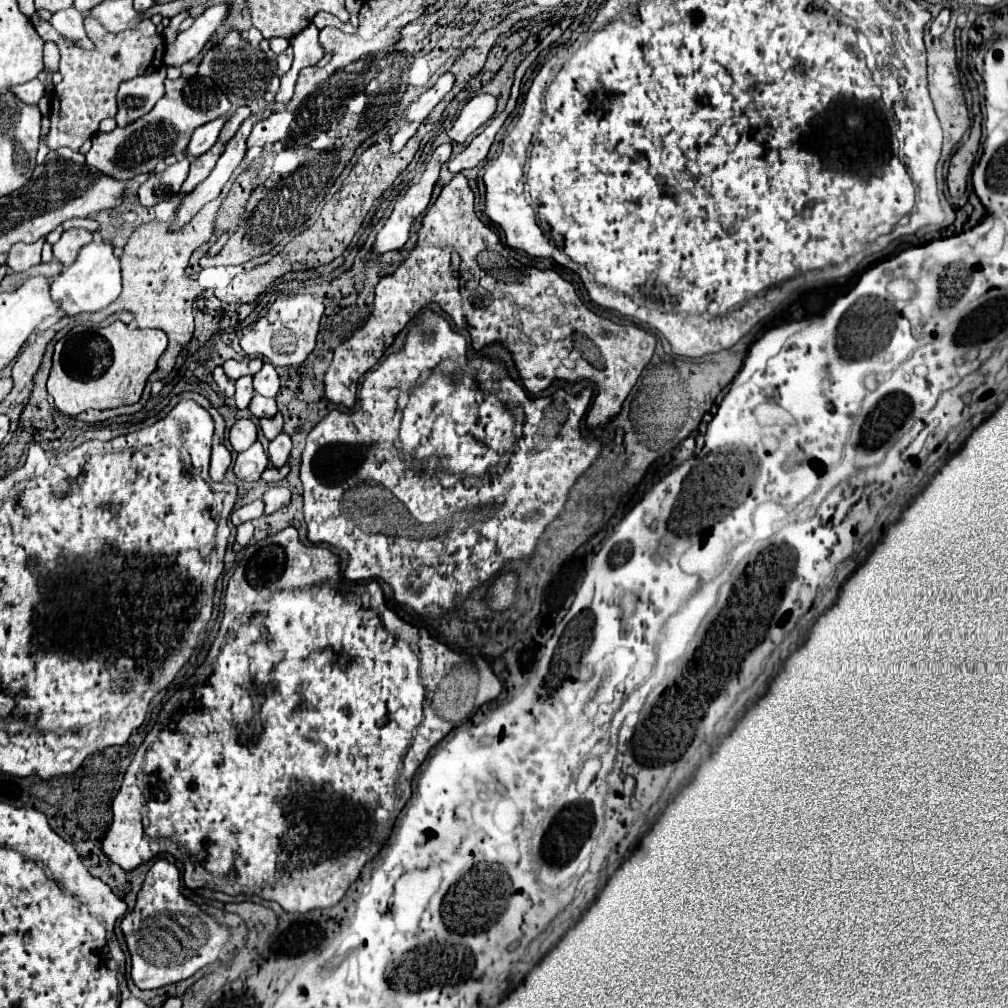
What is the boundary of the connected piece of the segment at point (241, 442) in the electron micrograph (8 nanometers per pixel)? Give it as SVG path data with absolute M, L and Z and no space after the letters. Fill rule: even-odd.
M240 419L230 429L230 443L234 451L244 451L256 441L256 435L258 435L258 427L250 419Z

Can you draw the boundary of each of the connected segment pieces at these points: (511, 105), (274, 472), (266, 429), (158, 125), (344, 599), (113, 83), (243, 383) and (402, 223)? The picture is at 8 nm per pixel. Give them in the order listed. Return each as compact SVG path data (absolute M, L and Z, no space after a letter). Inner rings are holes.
M540 41L539 45L521 62L515 71L514 82L506 109L504 109L502 113L499 113L498 117L494 117L494 119L492 119L492 121L482 129L482 133L480 133L480 135L476 135L476 137L474 137L474 139L464 147L464 151L462 151L462 153L458 153L458 155L448 163L450 173L460 173L460 171L464 171L464 169L472 169L472 167L476 167L480 161L484 161L484 159L486 159L488 149L490 149L490 145L494 143L496 133L498 133L503 123L516 107L517 100L520 95L522 79L526 71L536 60L540 51L546 47L547 46Z
M284 465L284 467L268 467L264 473L262 473L262 479L266 481L266 483L278 483L280 479L284 479L286 475L288 475L288 471L290 471L290 465Z
M276 413L274 417L270 417L270 419L262 419L262 421L260 421L262 433L266 435L266 439L268 439L268 441L272 441L272 439L282 431L282 425L284 425L282 413Z
M196 75L190 79L180 77L176 81L166 79L164 87L164 97L154 105L150 113L126 127L116 127L110 133L96 133L92 137L92 149L86 153L86 163L116 181L130 181L138 173L154 171L154 167L168 155L184 153L192 133L200 125L224 115L230 109L224 103L226 95L210 77Z
M288 527L264 541L252 543L246 549L242 561L238 563L234 575L228 581L226 609L224 609L224 619L222 619L222 627L220 627L222 633L218 631L216 643L212 643L212 649L208 653L206 661L198 667L198 671L164 703L164 707L158 715L158 721L150 733L158 733L158 729L166 729L166 733L158 733L154 743L146 751L146 775L144 775L144 767L142 767L142 771L140 771L140 767L128 767L128 771L124 775L124 783L122 783L116 799L112 801L114 819L112 819L110 831L104 837L104 853L112 859L112 863L120 865L126 871L132 871L140 863L146 863L148 859L152 859L154 849L166 849L164 847L166 839L150 839L150 837L168 837L174 843L182 845L180 847L182 853L174 853L174 855L184 863L188 863L188 861L194 863L194 877L196 879L190 883L204 883L200 887L212 887L212 889L224 891L224 893L228 887L234 893L260 895L264 899L272 899L272 901L280 903L282 909L290 911L290 913L292 911L306 913L312 909L326 909L326 907L340 903L348 885L352 881L356 881L356 877L360 875L360 869L364 867L364 863L368 863L378 853L378 849L368 849L368 845L370 847L376 843L382 845L386 831L388 831L390 815L394 811L396 797L398 797L398 809L403 809L412 796L411 785L414 773L418 771L418 767L426 759L428 751L434 745L438 745L456 727L456 723L446 721L440 715L434 715L434 709L430 707L432 695L426 691L426 687L422 687L422 681L420 681L422 667L418 667L418 665L422 665L422 657L418 657L412 651L410 643L406 643L404 621L400 621L392 611L386 611L380 597L376 597L376 603L380 607L374 613L374 607L364 605L364 597L360 597L360 595L362 595L362 589L358 589L356 583L346 581L340 575L338 557L326 547L304 545L298 539L298 531L294 527ZM138 771L140 771L142 791L136 785ZM144 801L146 801L146 813L150 813L150 819L148 819L150 825L146 825L146 831L142 825Z
M92 19L84 21L86 33L94 43L94 49L86 51L76 45L68 45L66 41L48 21L42 21L36 31L42 39L56 41L60 47L60 75L62 83L56 85L52 95L52 113L50 113L50 131L46 137L46 143L50 149L58 147L70 147L78 151L82 143L92 137L98 131L98 123L106 117L114 117L116 113L116 91L120 83L130 81L138 75L146 75L148 69L154 71L162 65L164 55L164 39L156 31L156 25L150 19L144 19L136 29L110 33L102 29Z
M244 375L240 379L236 379L236 407L238 409L246 409L248 403L254 397L254 387L252 387L252 375Z
M444 143L444 145L436 147L436 151L432 153L432 159L428 161L428 167L426 167L426 171L424 171L422 179L420 179L414 187L410 187L410 189L408 189L408 191L406 191L406 193L404 193L404 195L396 201L392 215L388 217L386 225L382 227L382 231L380 231L380 233L378 233L378 237L376 237L374 253L370 255L370 259L376 259L376 257L380 257L380 255L384 255L386 251L392 251L392 249L402 249L402 245L408 241L408 237L410 237L410 233L412 233L414 223L416 223L416 221L420 219L420 215L428 209L430 197L432 197L432 187L434 187L434 183L438 181L440 167L442 167L442 163L446 163L446 161L448 161L450 153L452 153L452 145L450 145L450 143Z

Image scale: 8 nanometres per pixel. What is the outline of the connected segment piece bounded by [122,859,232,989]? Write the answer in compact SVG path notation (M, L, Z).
M158 859L138 893L136 907L122 919L128 951L132 955L132 979L140 989L158 989L192 977L206 965L212 965L222 947L230 941L232 929L220 925L192 899L180 891L180 871L168 859Z

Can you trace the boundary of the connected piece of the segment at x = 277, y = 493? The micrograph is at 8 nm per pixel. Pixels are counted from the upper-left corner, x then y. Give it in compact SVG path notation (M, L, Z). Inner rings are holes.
M270 487L262 499L266 503L266 513L270 515L270 513L286 507L292 501L292 493L288 487Z

